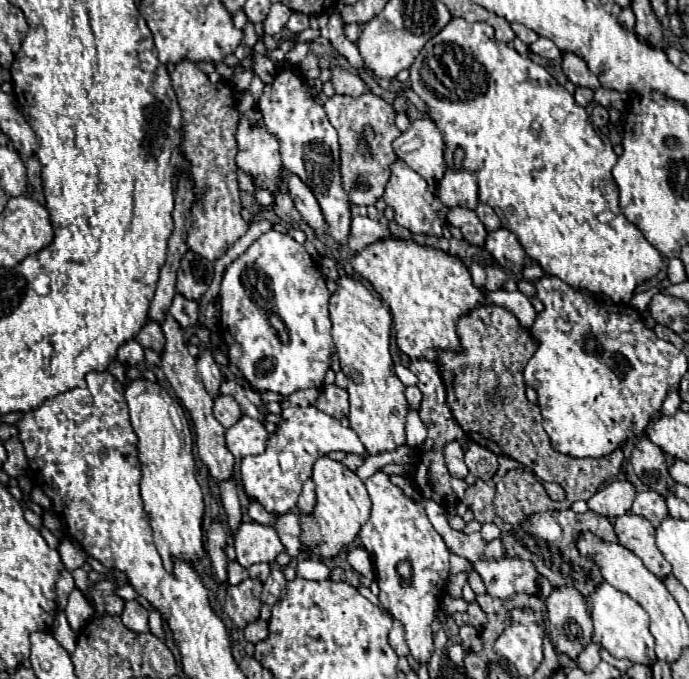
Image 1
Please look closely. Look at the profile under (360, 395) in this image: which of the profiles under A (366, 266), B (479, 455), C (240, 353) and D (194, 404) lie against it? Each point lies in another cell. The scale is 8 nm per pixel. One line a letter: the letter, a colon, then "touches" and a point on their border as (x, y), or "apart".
A: touches (379, 297)
B: apart
C: touches (331, 323)
D: apart

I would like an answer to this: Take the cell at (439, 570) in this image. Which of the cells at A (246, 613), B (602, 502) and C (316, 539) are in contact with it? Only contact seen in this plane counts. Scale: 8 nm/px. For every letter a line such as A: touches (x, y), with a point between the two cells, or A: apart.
A: apart
B: apart
C: touches (370, 507)

